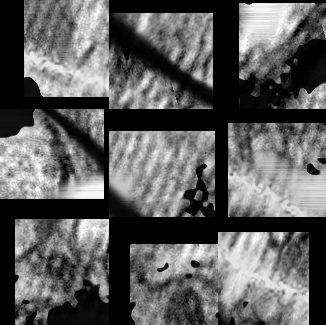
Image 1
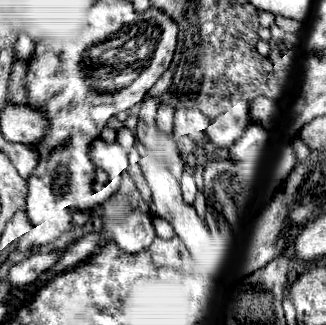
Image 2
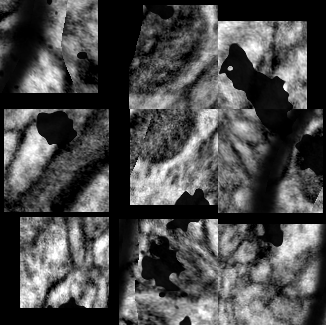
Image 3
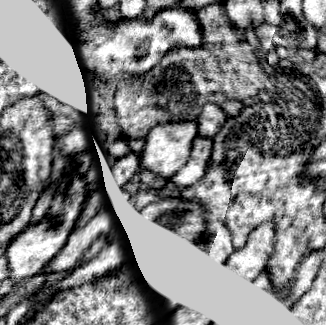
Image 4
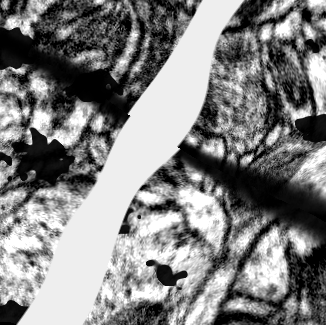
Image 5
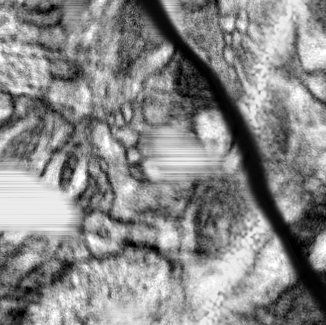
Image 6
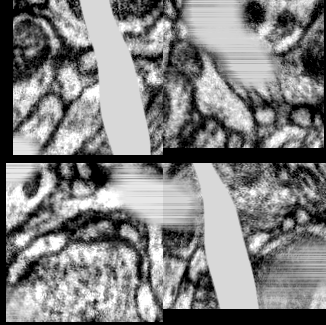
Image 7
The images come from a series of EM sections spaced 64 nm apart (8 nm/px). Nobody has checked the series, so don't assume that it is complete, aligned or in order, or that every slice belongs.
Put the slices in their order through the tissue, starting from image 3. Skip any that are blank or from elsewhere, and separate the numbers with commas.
3, 1, 4, 7, 6, 2, 5

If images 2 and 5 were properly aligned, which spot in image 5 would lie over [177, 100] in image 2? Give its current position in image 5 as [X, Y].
[200, 131]

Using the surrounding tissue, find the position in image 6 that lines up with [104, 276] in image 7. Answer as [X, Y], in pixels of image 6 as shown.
[135, 294]

